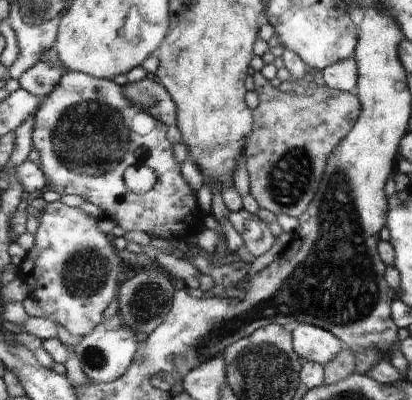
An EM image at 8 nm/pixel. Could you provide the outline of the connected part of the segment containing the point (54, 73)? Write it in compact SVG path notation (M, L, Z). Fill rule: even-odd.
M42 60L35 67L24 73L21 85L36 96L48 96L59 87L68 69L62 70Z

